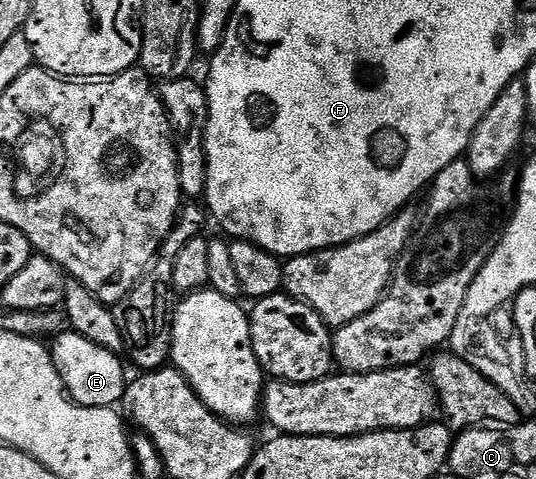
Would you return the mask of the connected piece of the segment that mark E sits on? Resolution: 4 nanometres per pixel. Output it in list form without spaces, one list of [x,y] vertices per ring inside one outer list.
[[[67,329],[53,340],[52,358],[66,387],[66,394],[79,407],[117,408],[125,400],[128,374],[122,368],[123,360],[115,352],[100,349],[100,345],[92,345],[88,337],[80,337],[75,331]]]

